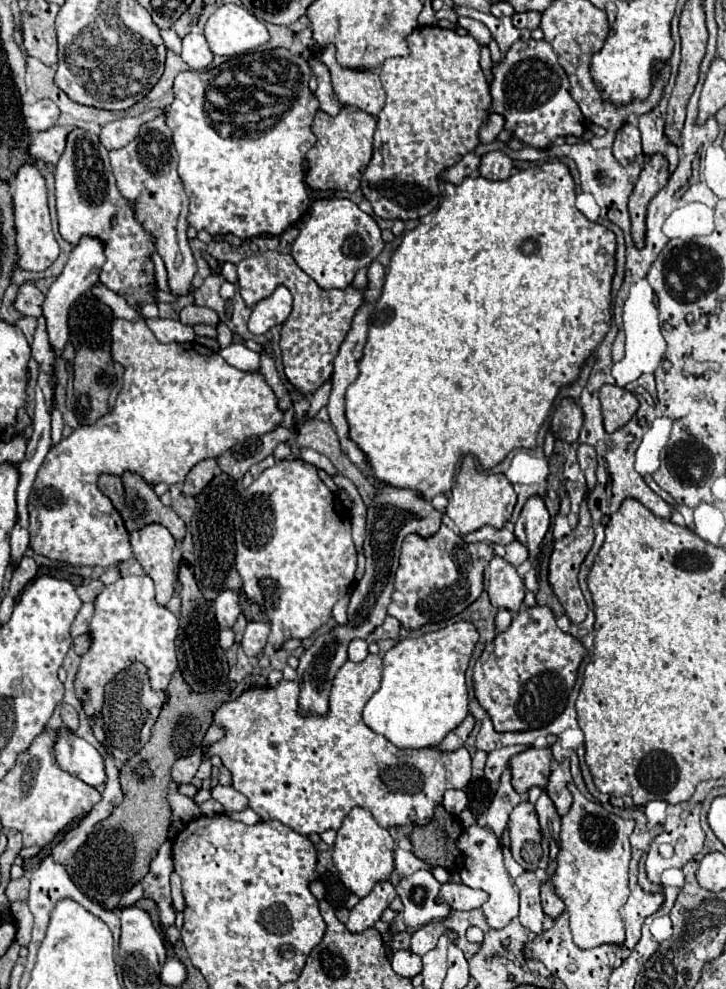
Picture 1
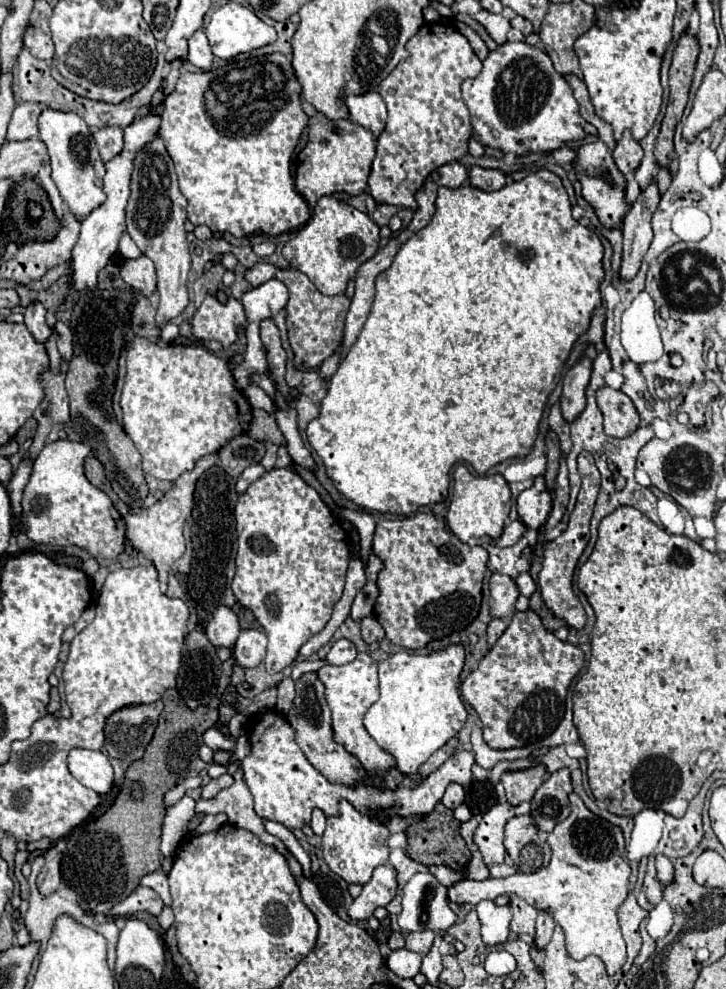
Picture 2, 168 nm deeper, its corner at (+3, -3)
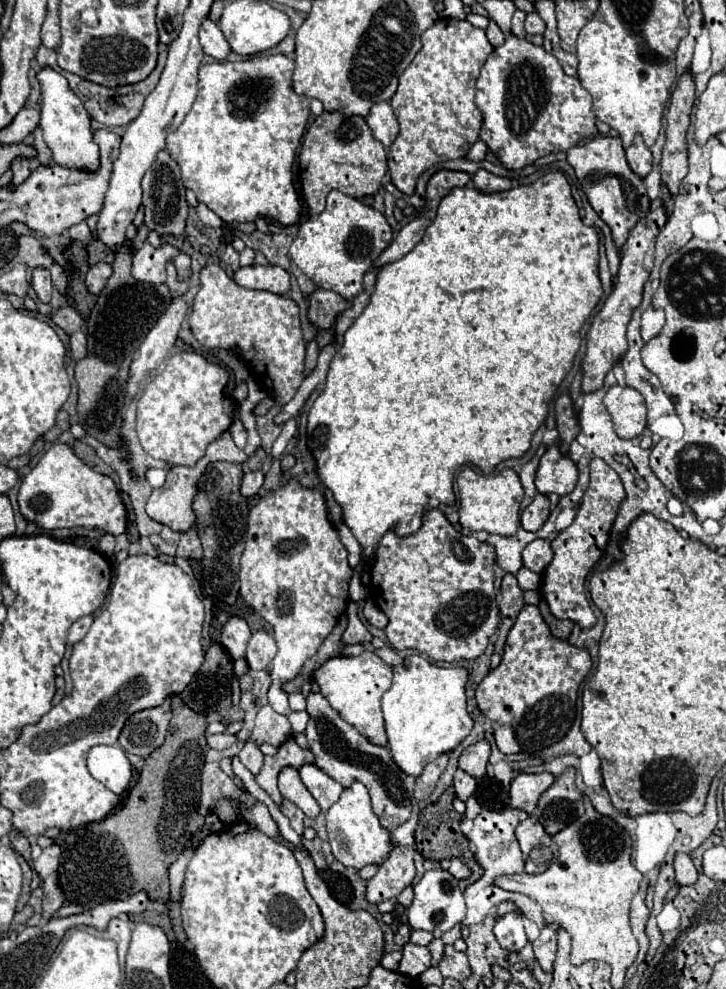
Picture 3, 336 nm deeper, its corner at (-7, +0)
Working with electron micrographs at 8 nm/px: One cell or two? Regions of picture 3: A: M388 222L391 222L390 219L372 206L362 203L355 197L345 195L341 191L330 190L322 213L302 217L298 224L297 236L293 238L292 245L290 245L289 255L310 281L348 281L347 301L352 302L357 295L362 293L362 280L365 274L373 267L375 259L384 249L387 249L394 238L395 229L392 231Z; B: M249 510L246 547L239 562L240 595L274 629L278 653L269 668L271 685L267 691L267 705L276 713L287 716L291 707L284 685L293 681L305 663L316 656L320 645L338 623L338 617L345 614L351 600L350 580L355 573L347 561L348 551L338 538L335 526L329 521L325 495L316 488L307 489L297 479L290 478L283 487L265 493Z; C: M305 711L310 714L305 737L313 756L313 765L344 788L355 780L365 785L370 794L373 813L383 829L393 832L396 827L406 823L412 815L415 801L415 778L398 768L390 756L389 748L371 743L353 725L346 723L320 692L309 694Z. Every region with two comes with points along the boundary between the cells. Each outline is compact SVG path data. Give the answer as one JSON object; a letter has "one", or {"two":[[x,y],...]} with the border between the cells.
{"A":"one","B":"one","C":"one"}

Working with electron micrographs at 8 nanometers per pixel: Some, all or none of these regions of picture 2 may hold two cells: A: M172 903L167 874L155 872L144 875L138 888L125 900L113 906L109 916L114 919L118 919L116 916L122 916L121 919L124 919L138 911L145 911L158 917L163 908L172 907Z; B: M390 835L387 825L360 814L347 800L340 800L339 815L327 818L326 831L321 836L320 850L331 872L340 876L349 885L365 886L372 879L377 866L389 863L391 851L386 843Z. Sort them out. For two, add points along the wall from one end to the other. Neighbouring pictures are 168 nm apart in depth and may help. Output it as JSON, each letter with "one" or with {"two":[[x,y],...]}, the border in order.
{"A":{"two":[[139,885],[151,887],[165,905]]},"B":"one"}

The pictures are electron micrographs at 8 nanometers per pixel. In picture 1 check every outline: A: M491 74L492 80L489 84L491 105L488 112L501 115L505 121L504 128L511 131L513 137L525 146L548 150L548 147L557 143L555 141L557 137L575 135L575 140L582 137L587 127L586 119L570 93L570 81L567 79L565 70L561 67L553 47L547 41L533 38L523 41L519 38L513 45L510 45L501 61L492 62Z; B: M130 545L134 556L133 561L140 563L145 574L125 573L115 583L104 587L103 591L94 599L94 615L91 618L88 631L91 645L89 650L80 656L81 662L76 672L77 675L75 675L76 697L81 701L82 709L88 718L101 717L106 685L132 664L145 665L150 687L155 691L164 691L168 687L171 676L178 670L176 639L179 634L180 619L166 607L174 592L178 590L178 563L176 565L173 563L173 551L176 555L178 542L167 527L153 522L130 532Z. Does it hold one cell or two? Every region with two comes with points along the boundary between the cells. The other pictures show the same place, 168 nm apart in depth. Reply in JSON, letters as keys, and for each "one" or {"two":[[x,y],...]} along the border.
{"A":"one","B":{"two":[[145,574],[148,575],[154,584],[156,601],[165,606]]}}

